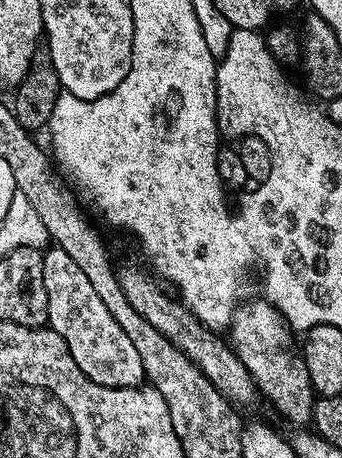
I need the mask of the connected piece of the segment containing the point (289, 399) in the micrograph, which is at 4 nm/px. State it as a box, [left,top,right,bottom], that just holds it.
[228,301,316,425]

